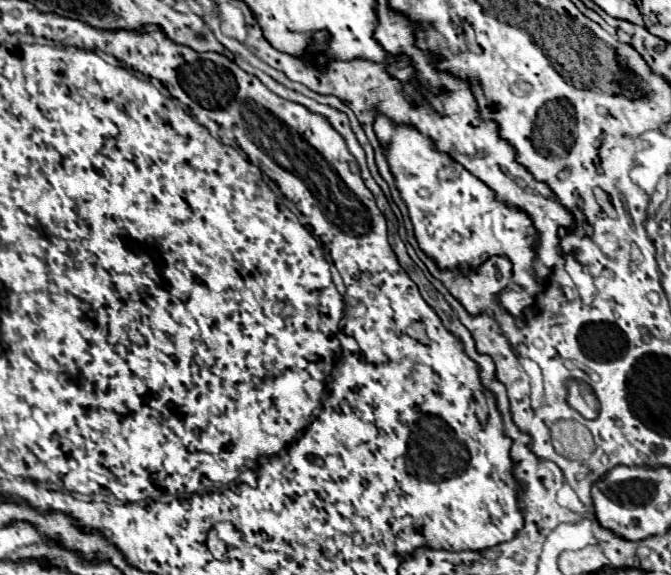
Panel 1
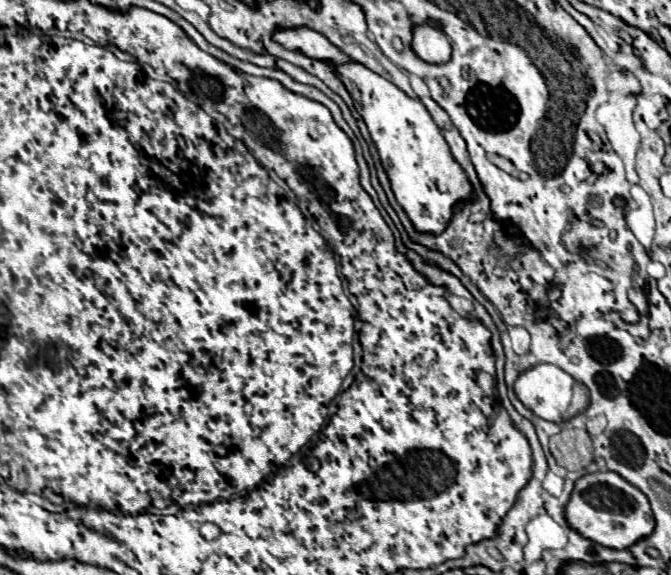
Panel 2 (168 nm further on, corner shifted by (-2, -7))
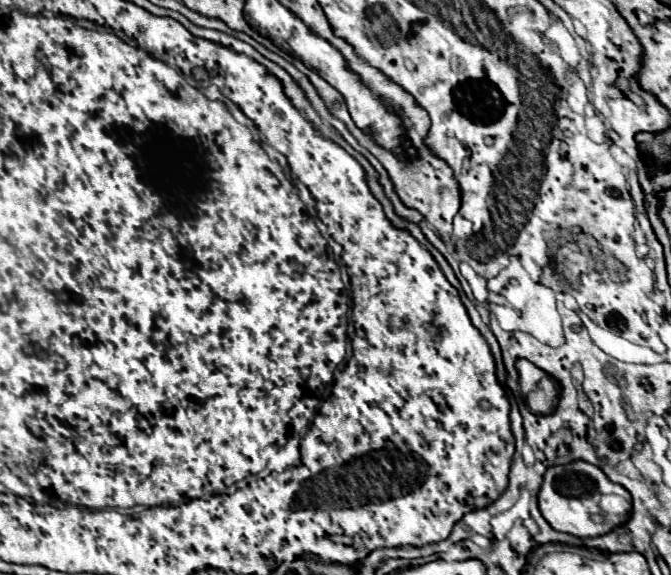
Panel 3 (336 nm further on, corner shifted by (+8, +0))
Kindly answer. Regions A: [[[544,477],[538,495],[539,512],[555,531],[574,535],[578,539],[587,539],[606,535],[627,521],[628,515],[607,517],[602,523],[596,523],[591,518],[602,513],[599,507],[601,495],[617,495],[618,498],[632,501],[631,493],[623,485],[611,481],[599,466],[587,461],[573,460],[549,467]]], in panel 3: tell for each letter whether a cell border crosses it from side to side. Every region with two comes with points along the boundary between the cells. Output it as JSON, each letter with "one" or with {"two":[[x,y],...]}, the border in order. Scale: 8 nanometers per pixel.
{"A":"one"}

